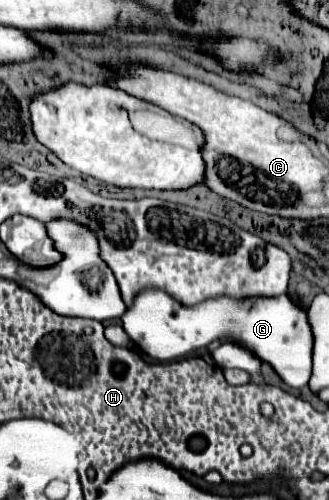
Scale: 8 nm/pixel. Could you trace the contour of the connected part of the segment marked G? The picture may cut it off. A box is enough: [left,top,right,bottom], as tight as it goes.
[122,290,312,388]

